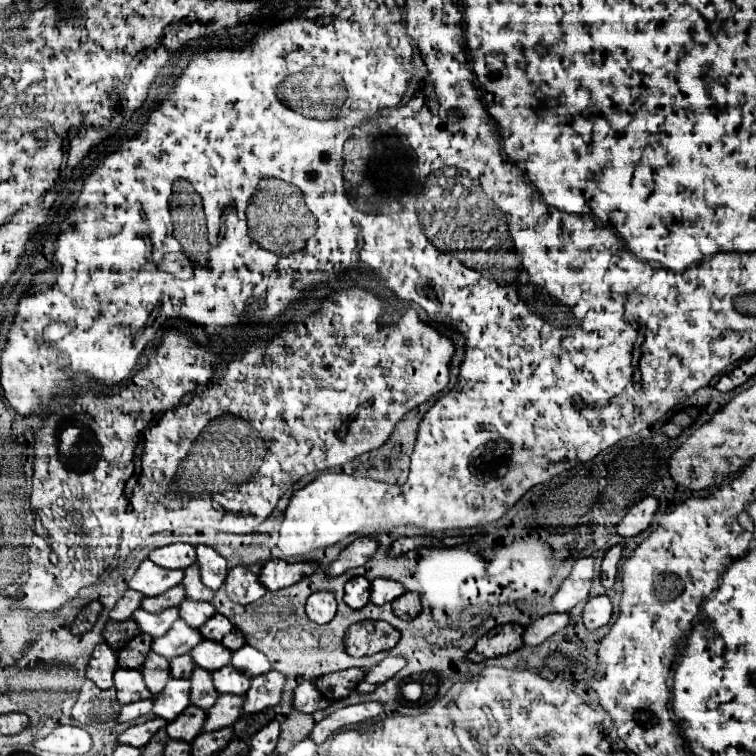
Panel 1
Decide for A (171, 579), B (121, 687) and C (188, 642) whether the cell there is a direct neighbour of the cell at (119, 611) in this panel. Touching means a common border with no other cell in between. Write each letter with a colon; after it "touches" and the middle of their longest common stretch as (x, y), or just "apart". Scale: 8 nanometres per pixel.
A: touches (137, 591)
B: apart
C: apart

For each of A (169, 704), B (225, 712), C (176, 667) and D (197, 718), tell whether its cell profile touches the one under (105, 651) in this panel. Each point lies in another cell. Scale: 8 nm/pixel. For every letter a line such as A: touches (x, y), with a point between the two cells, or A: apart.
A: apart
B: apart
C: apart
D: apart

